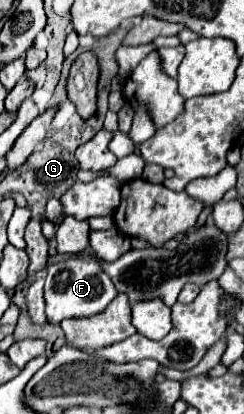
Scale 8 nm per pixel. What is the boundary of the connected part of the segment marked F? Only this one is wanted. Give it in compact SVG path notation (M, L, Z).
M91 257L67 259L47 267L45 315L49 323L61 323L63 319L69 319L69 317L93 317L101 313L115 297L117 297L117 289L113 287L111 279L101 271L99 263Z

